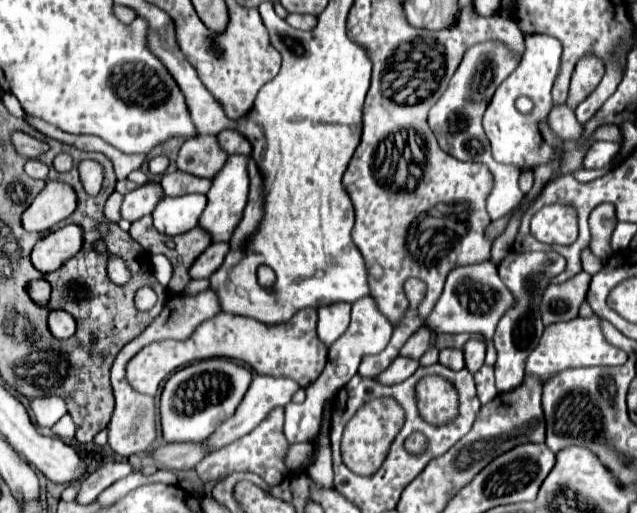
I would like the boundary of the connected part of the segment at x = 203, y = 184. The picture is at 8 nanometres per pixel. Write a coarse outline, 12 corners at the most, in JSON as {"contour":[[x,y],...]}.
{"contour":[[164,172],[160,186],[168,196],[206,194],[210,180],[192,174]]}

